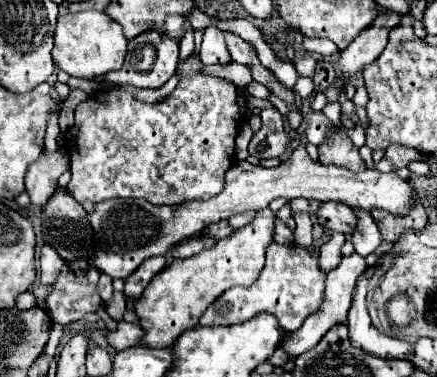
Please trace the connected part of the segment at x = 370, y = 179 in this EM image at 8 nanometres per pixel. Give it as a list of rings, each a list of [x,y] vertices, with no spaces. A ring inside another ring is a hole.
[[[302,136],[302,144],[292,152],[292,156],[286,162],[280,162],[276,168],[262,168],[252,166],[248,162],[236,162],[226,174],[224,190],[208,200],[188,200],[178,206],[154,206],[146,200],[114,198],[94,204],[94,210],[88,212],[88,220],[94,232],[92,268],[96,268],[102,274],[108,274],[110,278],[126,280],[144,260],[152,256],[164,256],[172,246],[200,234],[202,228],[248,210],[260,212],[274,198],[280,196],[288,200],[334,200],[352,208],[380,208],[392,214],[402,214],[410,210],[410,200],[414,198],[408,180],[402,180],[398,174],[392,172],[382,174],[370,168],[364,172],[350,172],[340,166],[324,166],[308,156],[306,142],[308,140]]]

